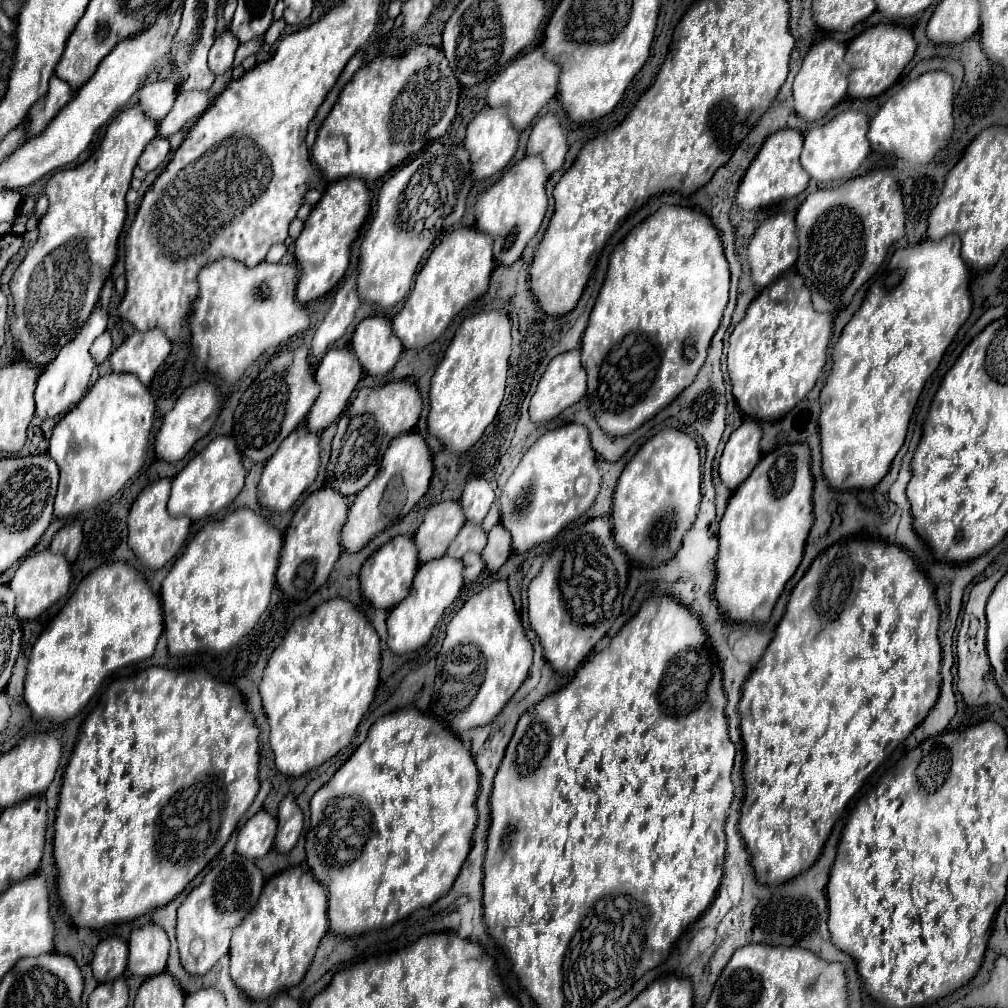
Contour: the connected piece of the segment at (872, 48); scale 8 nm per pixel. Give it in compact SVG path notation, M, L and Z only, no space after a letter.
M877 24L863 34L859 34L847 48L847 62L851 66L849 74L849 96L853 98L875 98L883 94L889 86L897 82L905 66L911 62L917 44L911 30L897 24Z

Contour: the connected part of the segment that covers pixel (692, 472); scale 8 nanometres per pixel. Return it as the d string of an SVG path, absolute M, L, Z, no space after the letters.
M667 428L649 438L631 462L623 468L613 496L613 534L617 544L643 566L669 562L681 546L683 534L691 528L701 500L701 458L697 442Z

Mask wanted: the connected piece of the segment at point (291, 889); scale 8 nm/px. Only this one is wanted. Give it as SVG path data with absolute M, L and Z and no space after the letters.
M303 866L283 870L267 882L255 908L233 930L229 950L233 982L253 1000L265 1000L277 990L299 984L327 930L325 886Z

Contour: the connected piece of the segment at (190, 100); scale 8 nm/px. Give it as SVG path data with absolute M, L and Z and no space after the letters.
M199 90L179 92L175 106L159 122L159 136L171 138L173 134L177 134L189 122L189 118L197 118L199 112L203 112L205 106L207 106L207 94L205 92L199 92Z

